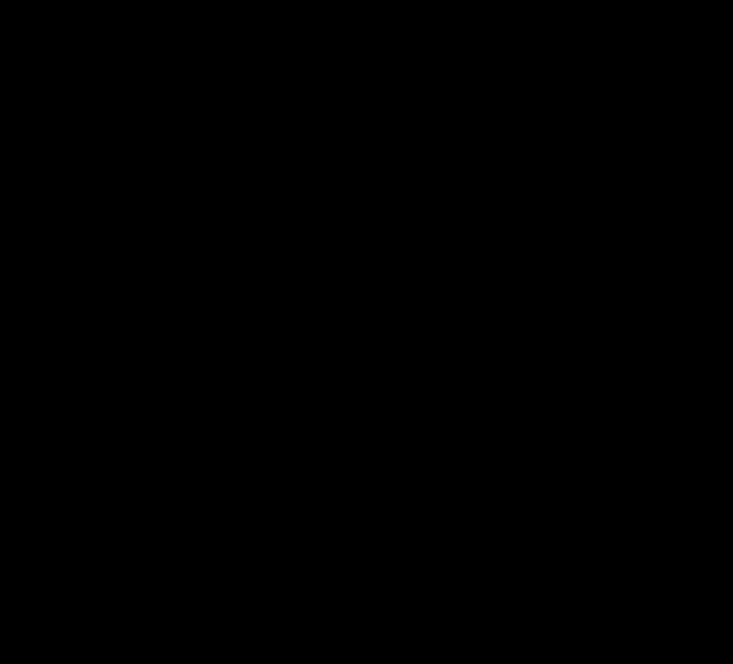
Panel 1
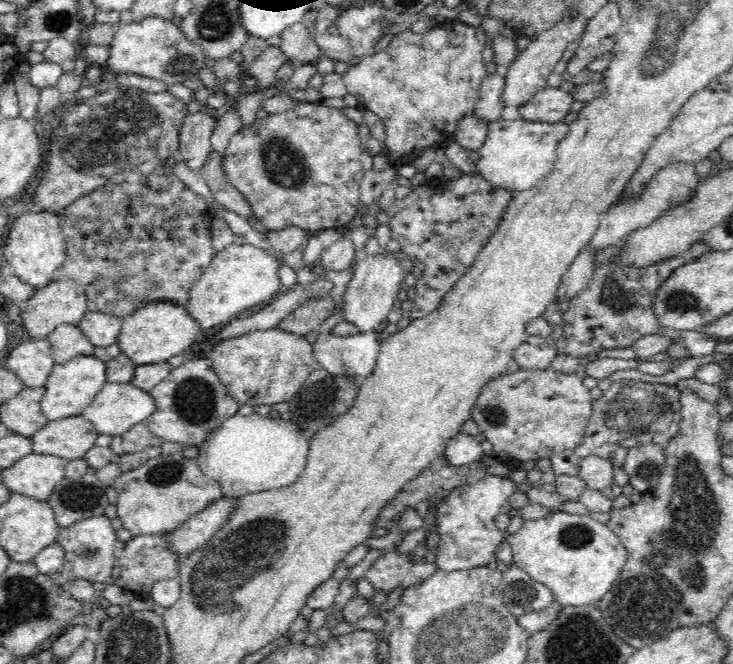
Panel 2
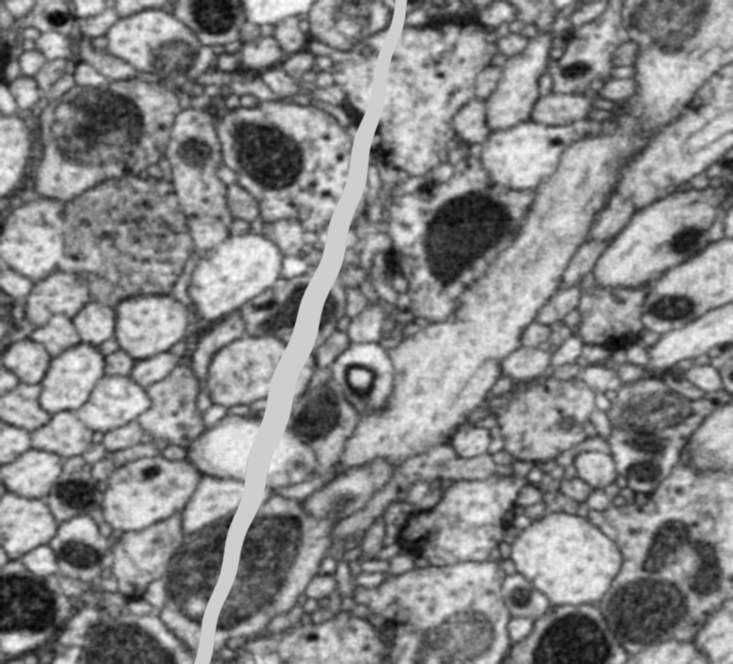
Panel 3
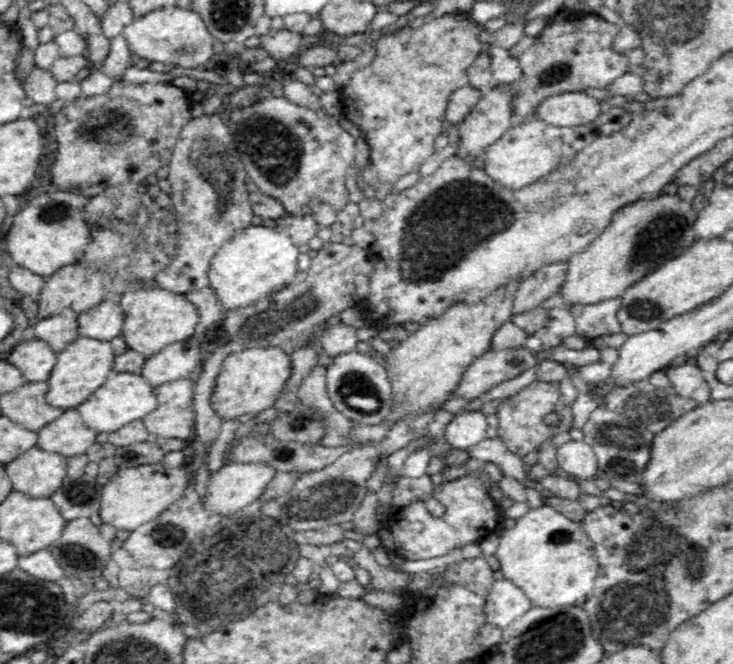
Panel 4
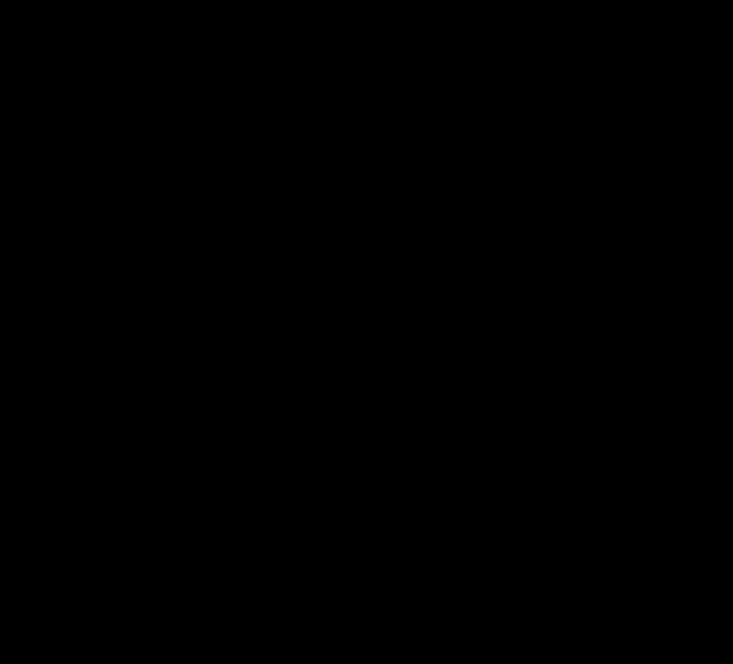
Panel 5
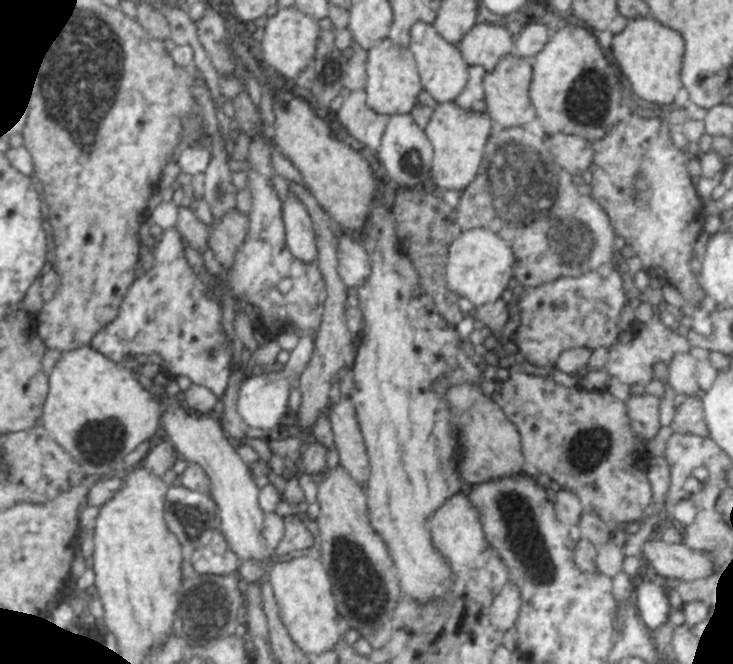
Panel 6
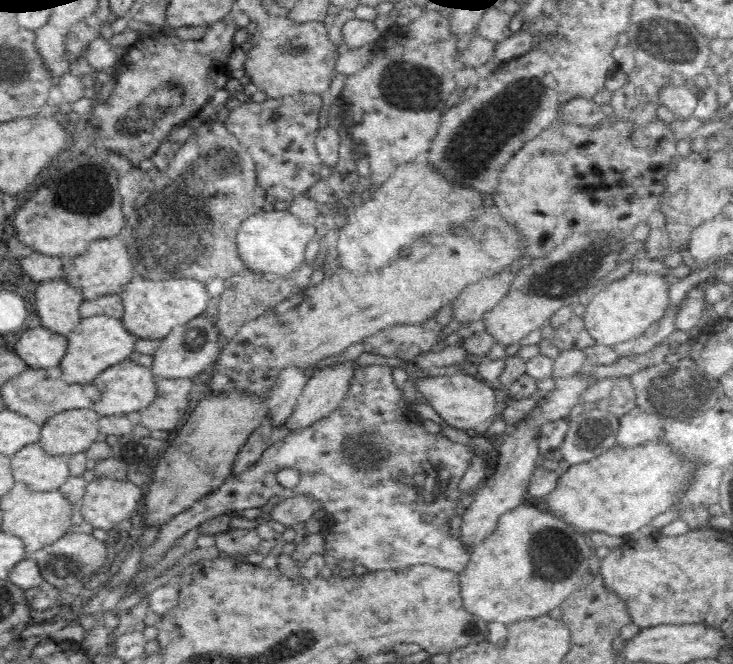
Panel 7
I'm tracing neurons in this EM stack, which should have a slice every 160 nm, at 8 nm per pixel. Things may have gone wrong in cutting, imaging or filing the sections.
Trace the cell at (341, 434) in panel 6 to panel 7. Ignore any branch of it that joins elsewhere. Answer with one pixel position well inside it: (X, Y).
(479, 297)

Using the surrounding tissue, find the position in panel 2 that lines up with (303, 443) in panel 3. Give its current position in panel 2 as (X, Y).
(292, 440)

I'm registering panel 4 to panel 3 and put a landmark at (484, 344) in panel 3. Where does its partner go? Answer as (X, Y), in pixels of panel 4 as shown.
(474, 341)

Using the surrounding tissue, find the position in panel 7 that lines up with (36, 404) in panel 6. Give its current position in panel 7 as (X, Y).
(543, 620)

